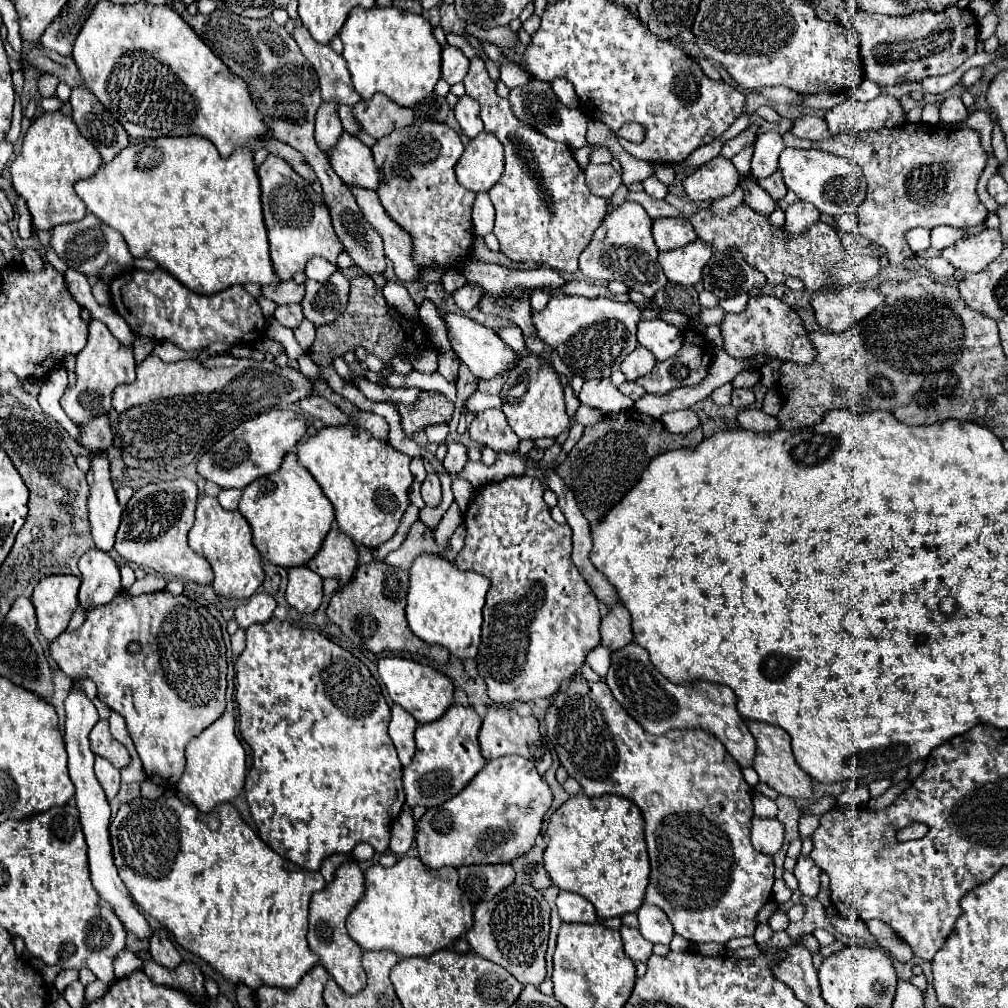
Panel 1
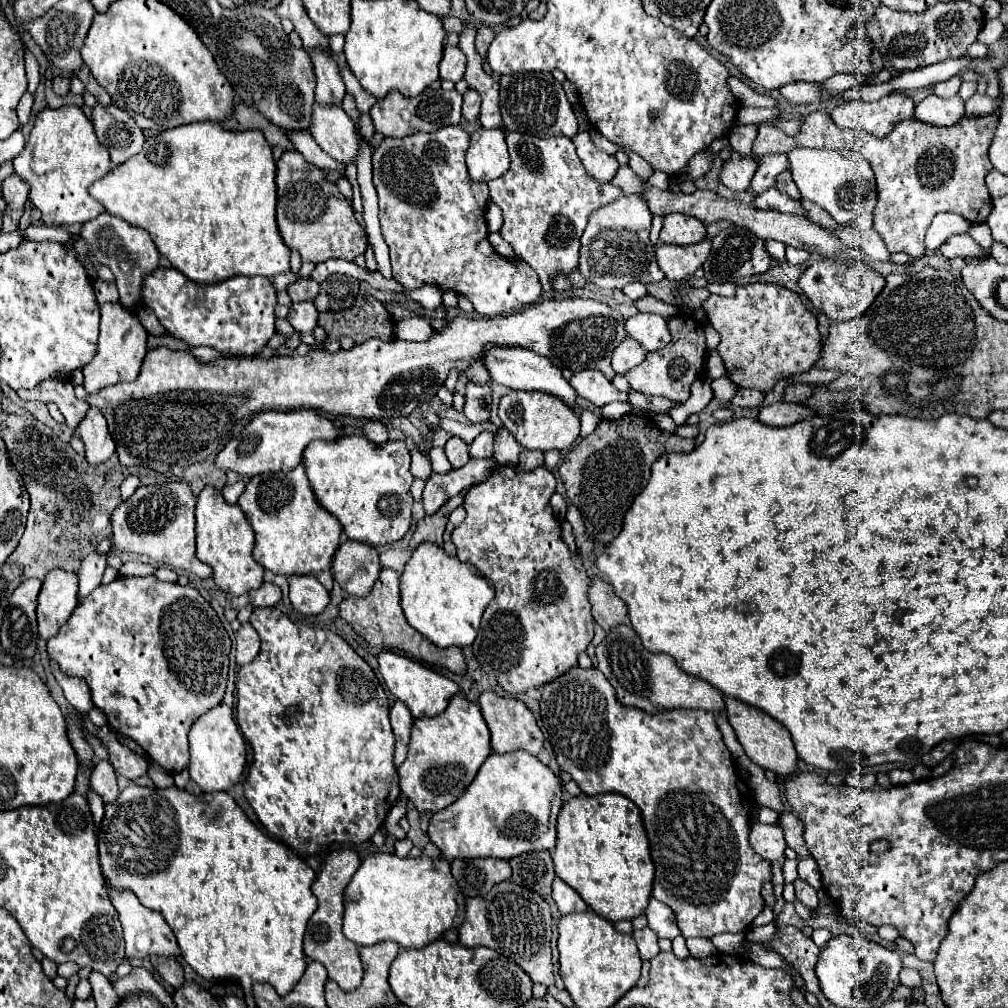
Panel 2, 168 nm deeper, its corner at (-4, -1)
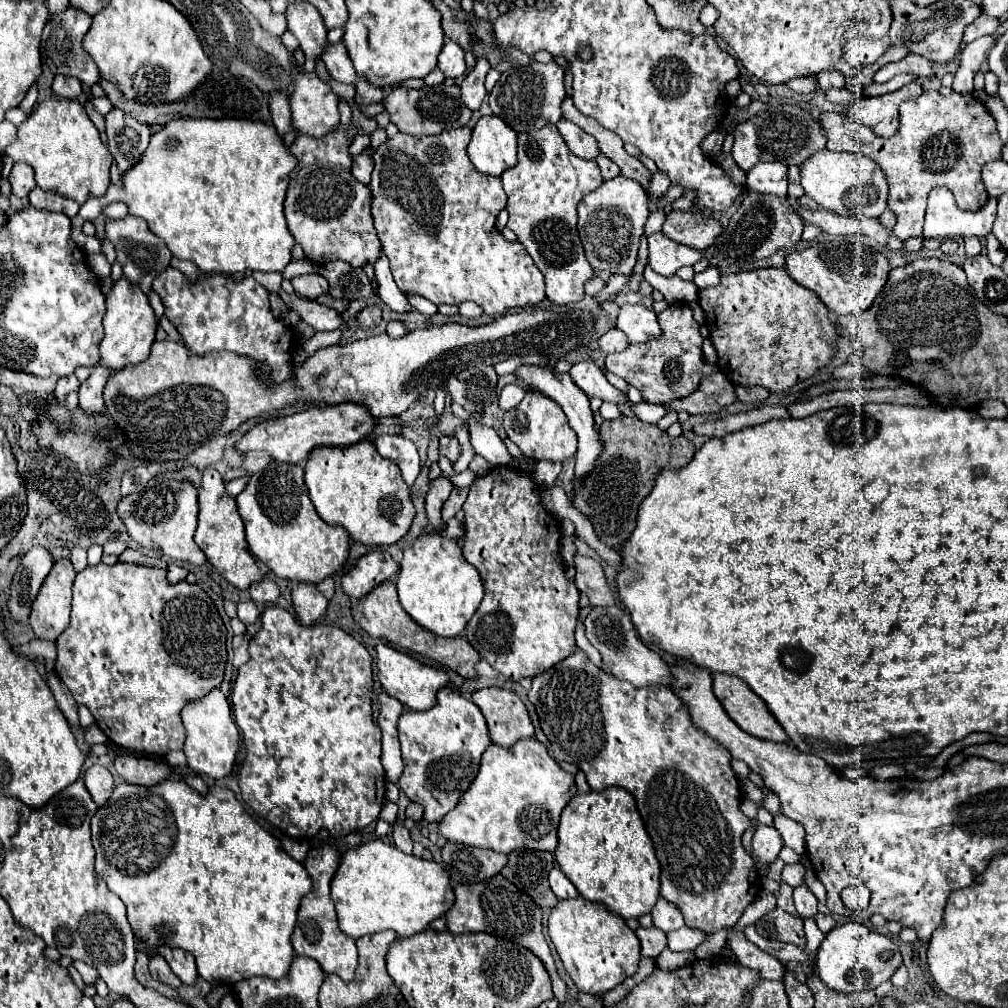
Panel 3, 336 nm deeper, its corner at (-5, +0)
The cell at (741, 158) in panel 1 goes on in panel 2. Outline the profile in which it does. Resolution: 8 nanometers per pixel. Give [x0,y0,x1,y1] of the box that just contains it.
[753,112,997,258]

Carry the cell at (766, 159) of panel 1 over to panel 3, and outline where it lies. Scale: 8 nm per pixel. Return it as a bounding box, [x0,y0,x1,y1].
[746,163,788,195]

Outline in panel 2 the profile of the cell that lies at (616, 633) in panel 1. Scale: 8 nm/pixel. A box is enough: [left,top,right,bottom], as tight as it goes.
[589,578,627,632]

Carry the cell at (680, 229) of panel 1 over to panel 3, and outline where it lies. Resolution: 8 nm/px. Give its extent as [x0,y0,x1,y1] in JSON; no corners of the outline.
[662,211,722,251]

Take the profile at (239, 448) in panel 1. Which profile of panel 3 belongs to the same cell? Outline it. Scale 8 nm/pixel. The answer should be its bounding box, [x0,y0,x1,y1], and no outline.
[236,403,376,465]

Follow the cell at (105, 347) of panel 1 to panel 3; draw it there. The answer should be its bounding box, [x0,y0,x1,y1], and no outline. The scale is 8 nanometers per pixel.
[100,277,156,371]

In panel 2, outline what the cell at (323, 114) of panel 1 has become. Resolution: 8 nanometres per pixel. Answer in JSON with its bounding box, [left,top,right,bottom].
[311,50,345,104]

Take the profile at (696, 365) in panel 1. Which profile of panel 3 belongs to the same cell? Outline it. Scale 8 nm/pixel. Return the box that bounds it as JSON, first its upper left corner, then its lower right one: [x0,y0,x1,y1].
[606,305,718,403]

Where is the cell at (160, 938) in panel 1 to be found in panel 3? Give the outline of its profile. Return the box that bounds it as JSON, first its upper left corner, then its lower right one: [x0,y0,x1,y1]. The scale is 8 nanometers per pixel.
[150,955,182,989]

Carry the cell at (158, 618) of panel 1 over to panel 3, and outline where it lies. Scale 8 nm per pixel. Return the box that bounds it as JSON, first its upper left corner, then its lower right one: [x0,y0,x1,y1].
[56,563,226,755]

